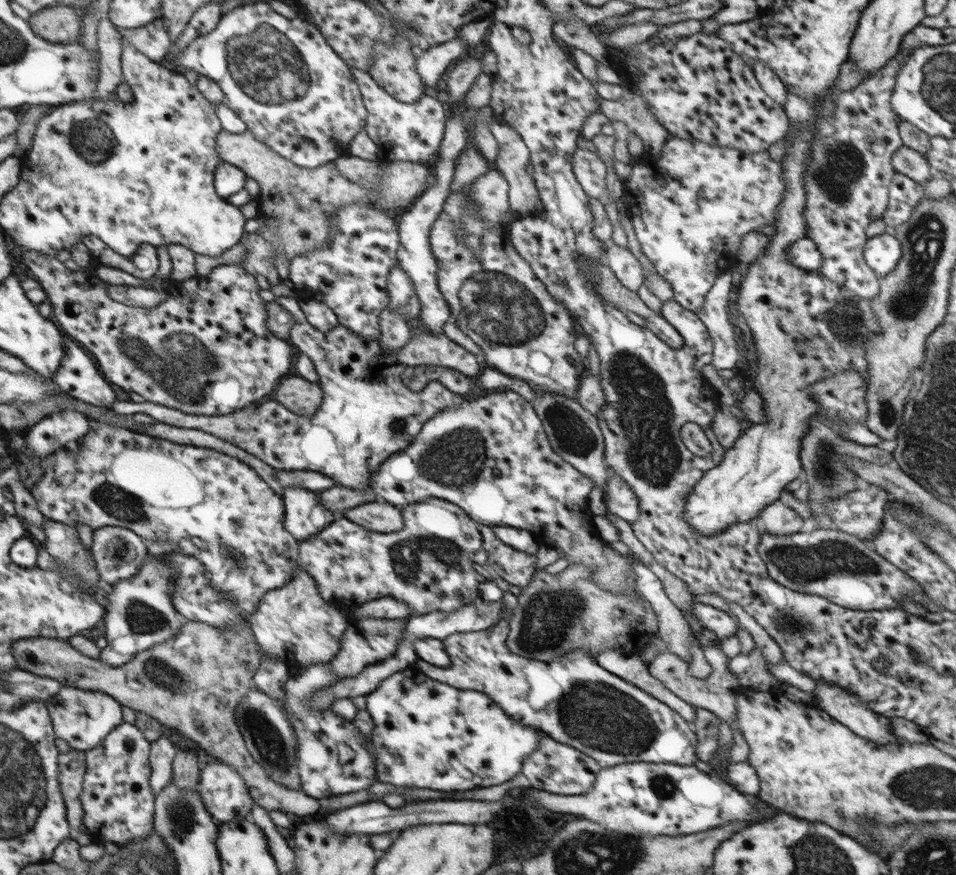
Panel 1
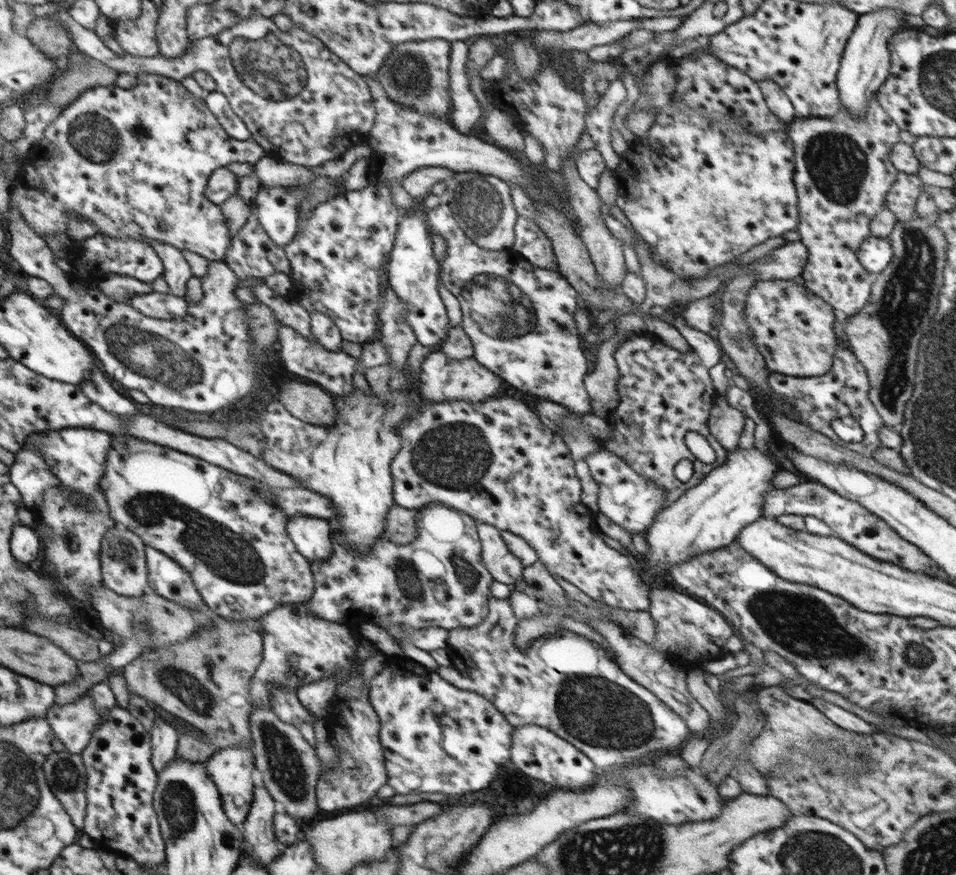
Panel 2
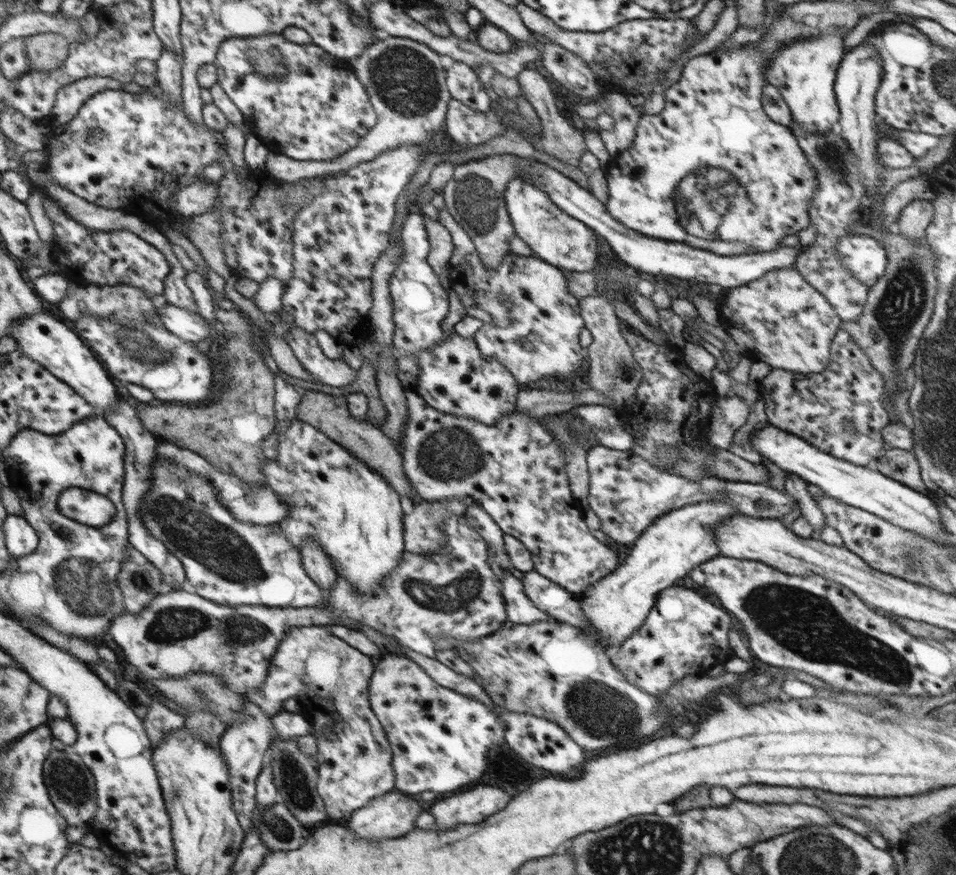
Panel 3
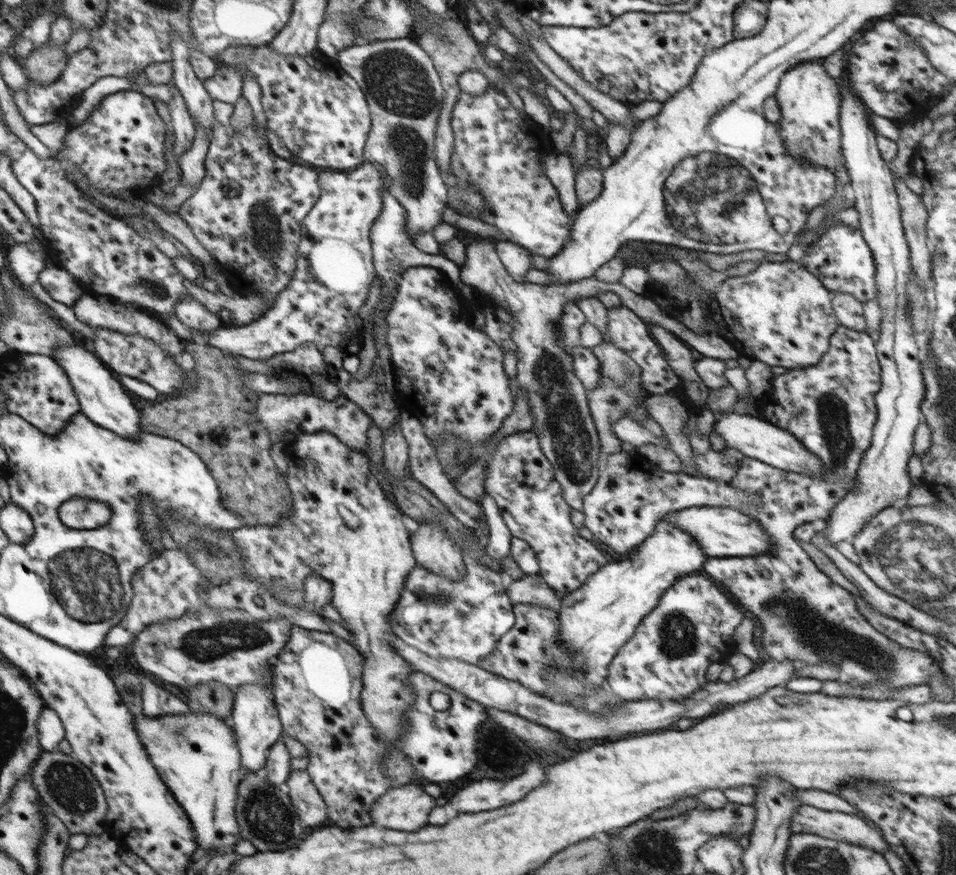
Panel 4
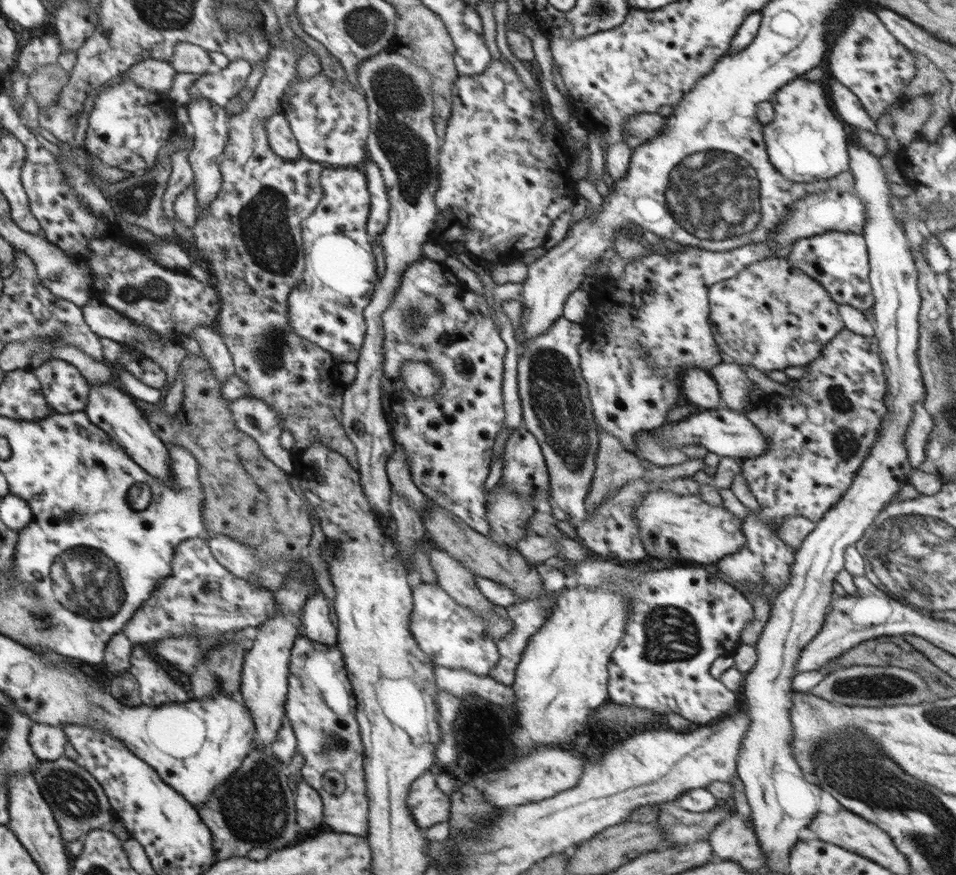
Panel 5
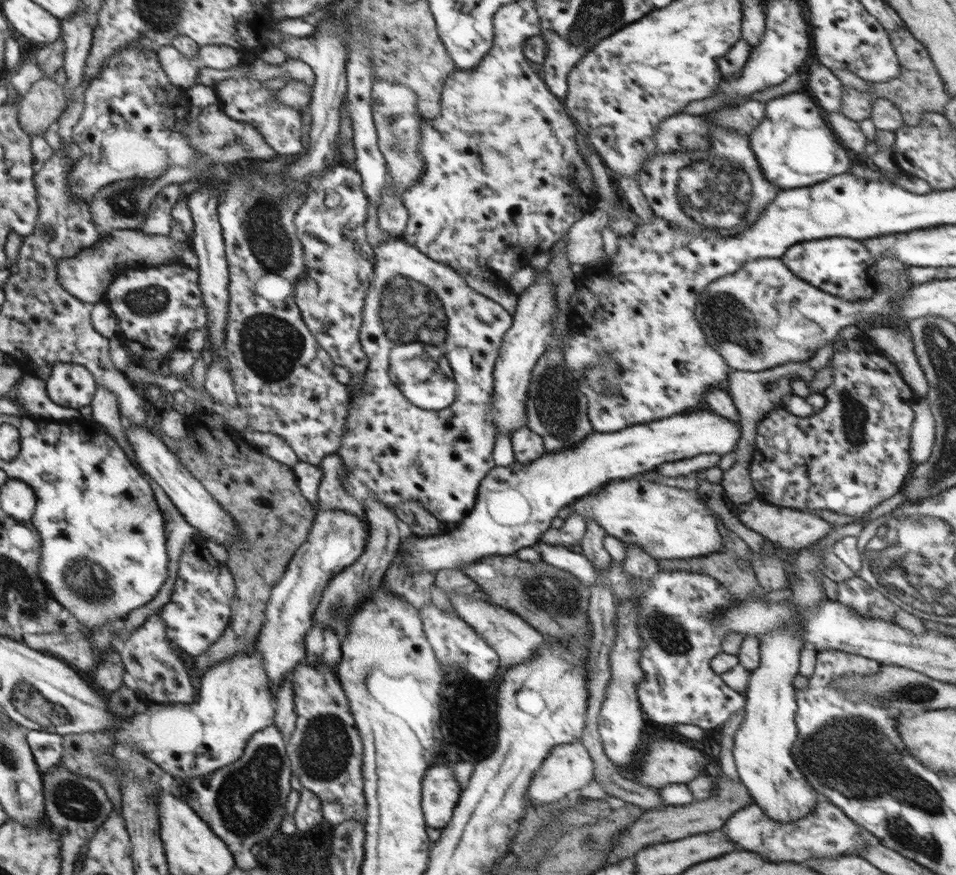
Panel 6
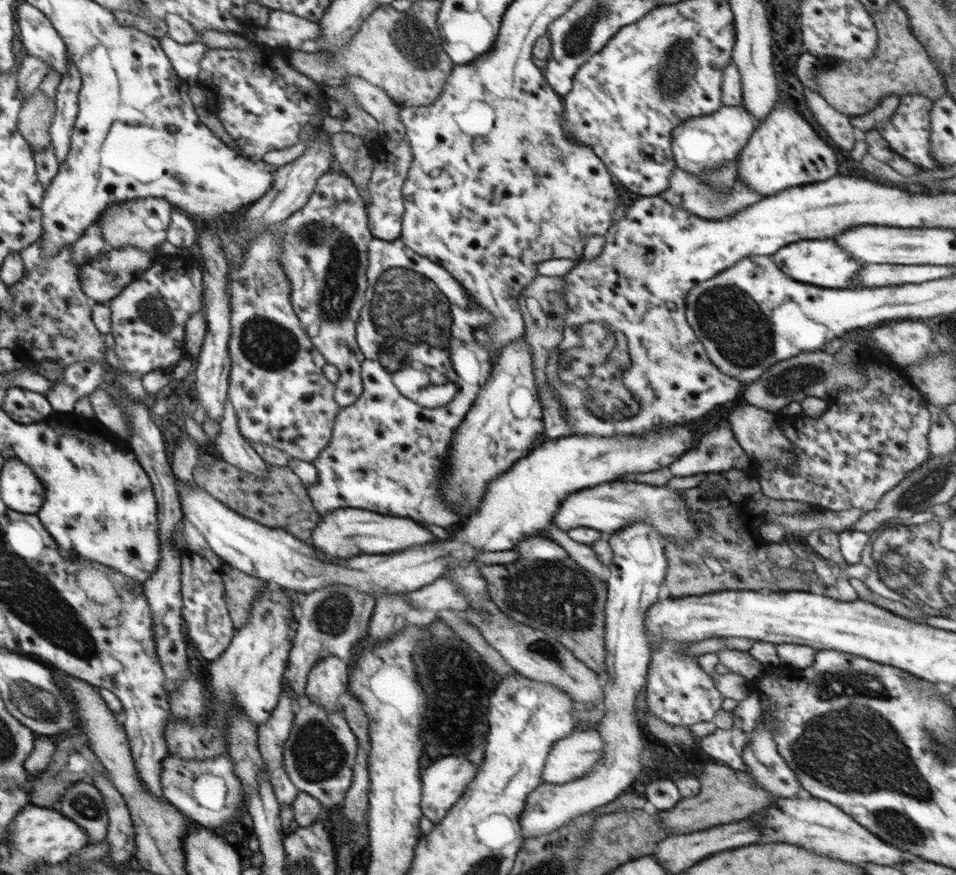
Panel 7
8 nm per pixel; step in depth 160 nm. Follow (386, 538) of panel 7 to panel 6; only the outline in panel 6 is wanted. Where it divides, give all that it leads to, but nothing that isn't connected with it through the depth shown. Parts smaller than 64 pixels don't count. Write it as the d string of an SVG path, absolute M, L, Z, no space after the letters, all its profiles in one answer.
M318 509L307 539L292 555L285 573L273 586L265 607L266 621L256 638L254 648L260 654L270 692L275 696L282 688L286 673L305 659L305 637L312 629L313 613L322 591L335 574L358 560L364 552L371 531L369 520L346 511Z

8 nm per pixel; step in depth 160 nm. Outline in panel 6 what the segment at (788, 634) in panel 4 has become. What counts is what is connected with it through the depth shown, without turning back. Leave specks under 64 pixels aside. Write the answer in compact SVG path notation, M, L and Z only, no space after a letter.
M856 337L846 341L846 343L838 341L838 343L834 345L834 354L829 360L828 366L832 367L834 381L822 392L827 400L823 409L808 417L798 417L790 413L790 411L786 411L783 406L780 406L771 410L766 415L766 418L760 421L758 429L756 429L755 451L751 458L749 473L754 488L759 494L758 498L762 498L762 500L771 505L793 508L812 514L815 514L815 510L832 510L832 512L836 512L836 514L848 514L848 516L855 517L862 516L862 514L866 514L866 512L869 513L873 508L878 506L880 502L884 502L884 500L888 500L888 498L894 496L897 492L901 492L904 480L906 480L906 476L908 476L908 472L910 472L910 464L912 464L913 461L910 456L910 433L915 416L913 404L919 397L903 380L898 367L882 355L880 351L877 350L876 345L873 343L870 344L870 342L860 342Z

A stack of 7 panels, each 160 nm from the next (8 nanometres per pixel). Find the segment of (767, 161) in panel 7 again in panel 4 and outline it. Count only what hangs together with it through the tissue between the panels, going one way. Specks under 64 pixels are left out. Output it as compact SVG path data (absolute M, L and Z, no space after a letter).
M819 58L803 62L785 72L774 97L781 110L777 126L790 157L834 170L844 162L840 142L841 92L837 79L826 73L823 61Z

